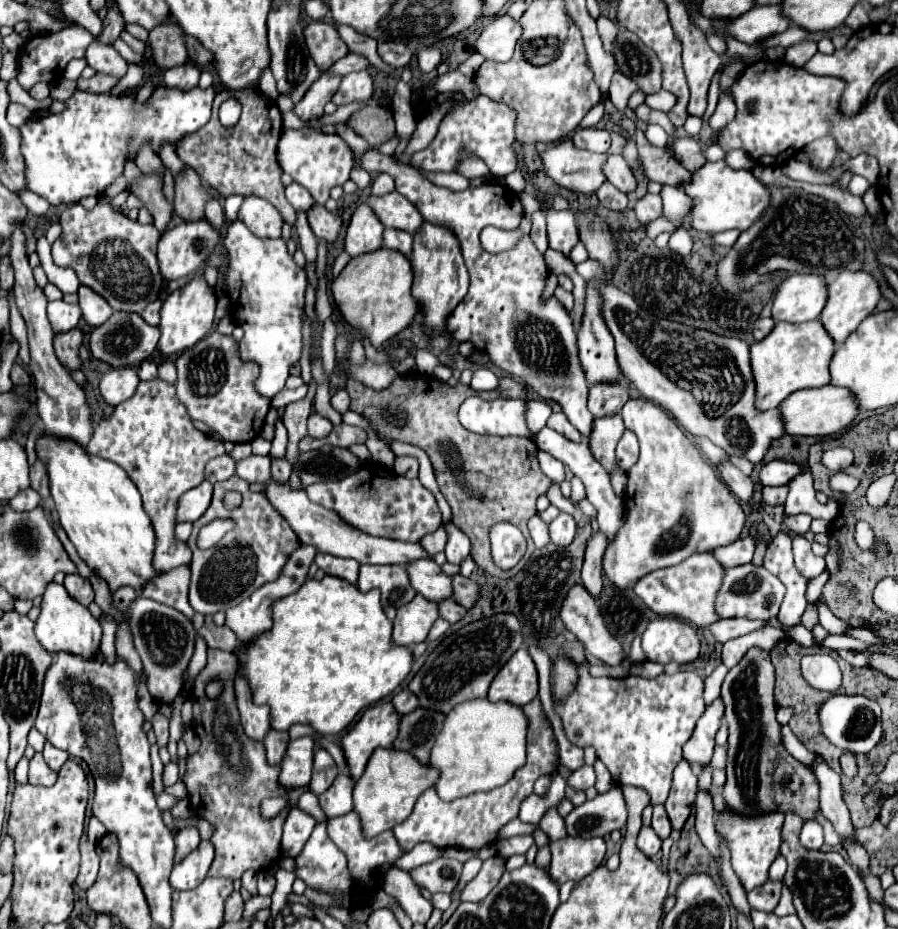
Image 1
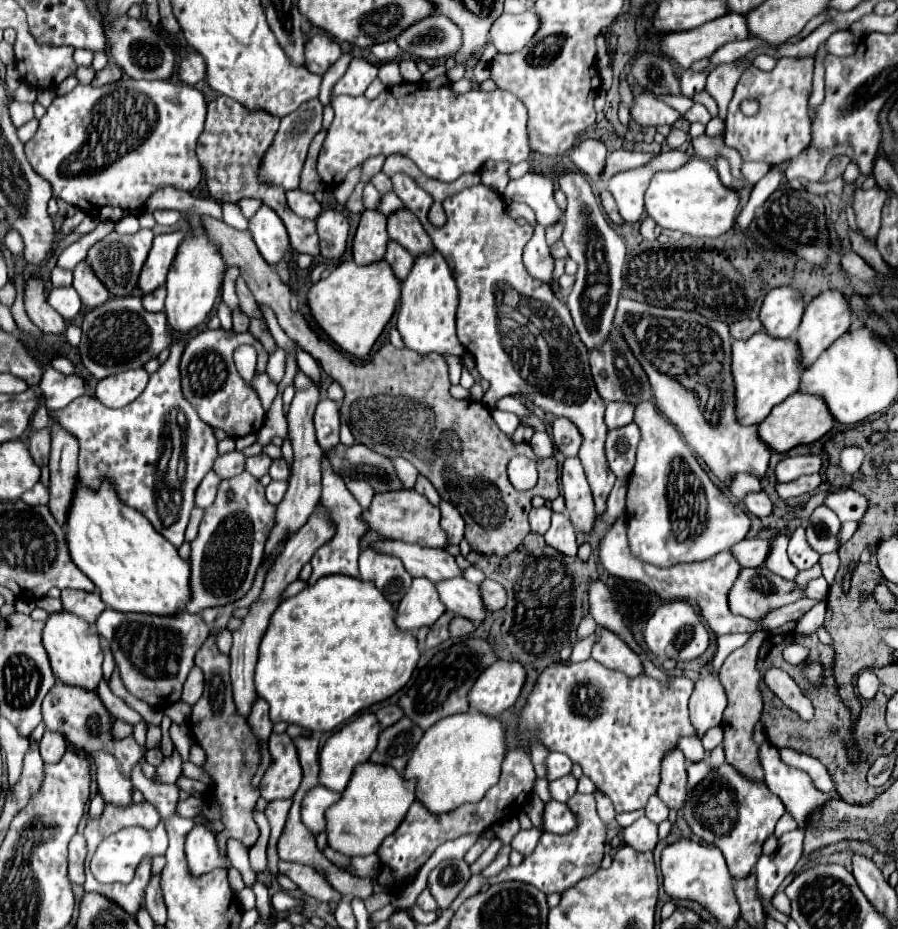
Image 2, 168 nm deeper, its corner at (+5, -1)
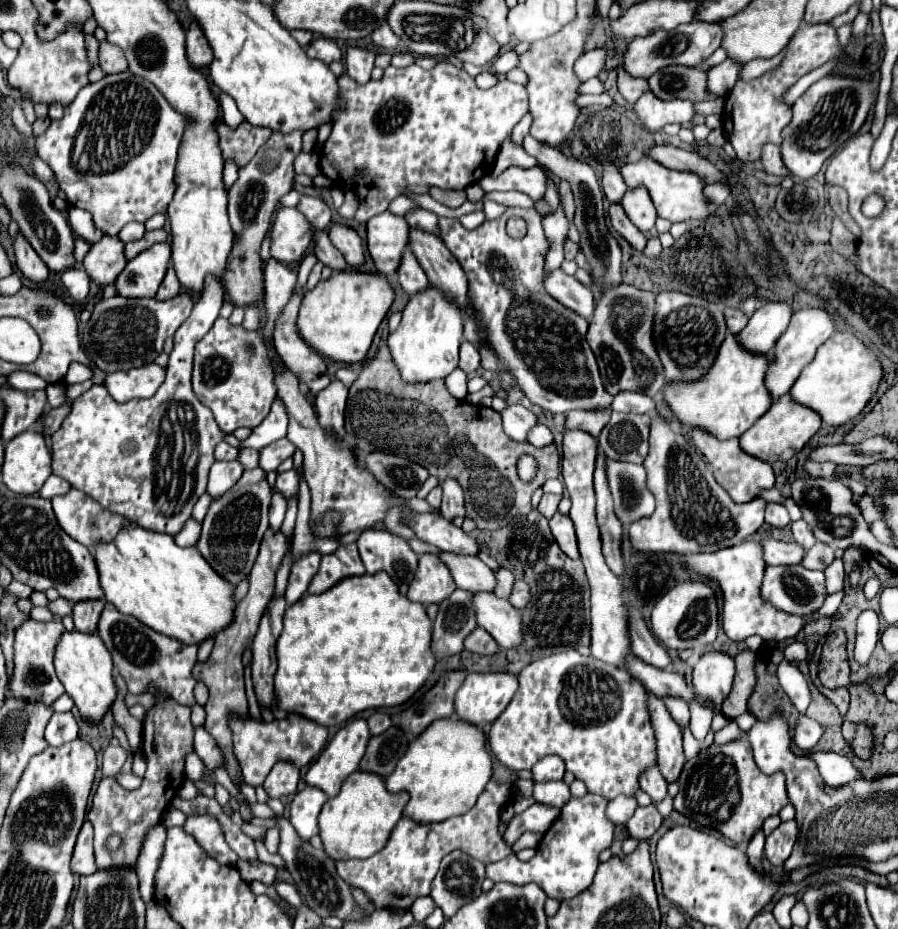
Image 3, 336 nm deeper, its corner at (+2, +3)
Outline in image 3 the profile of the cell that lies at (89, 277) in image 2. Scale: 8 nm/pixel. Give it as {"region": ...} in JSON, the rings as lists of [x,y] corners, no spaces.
{"region":[[[104,235],[98,243],[90,247],[82,265],[94,285],[106,287],[118,279],[118,275],[126,267],[122,251],[124,251],[124,243],[118,237],[110,237],[110,235]]]}

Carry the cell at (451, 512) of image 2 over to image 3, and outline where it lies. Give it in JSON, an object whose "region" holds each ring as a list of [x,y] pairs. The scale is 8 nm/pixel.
{"region":[[[448,479],[448,481],[442,481],[442,489],[444,489],[444,497],[442,497],[440,511],[442,511],[444,519],[452,521],[454,517],[464,517],[464,493],[462,493],[460,485],[456,485],[456,481]]]}

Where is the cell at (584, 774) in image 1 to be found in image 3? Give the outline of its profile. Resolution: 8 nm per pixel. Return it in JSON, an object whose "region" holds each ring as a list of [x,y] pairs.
{"region":[[[546,781],[534,785],[534,799],[554,807],[564,807],[570,799],[570,787],[564,781]]]}

